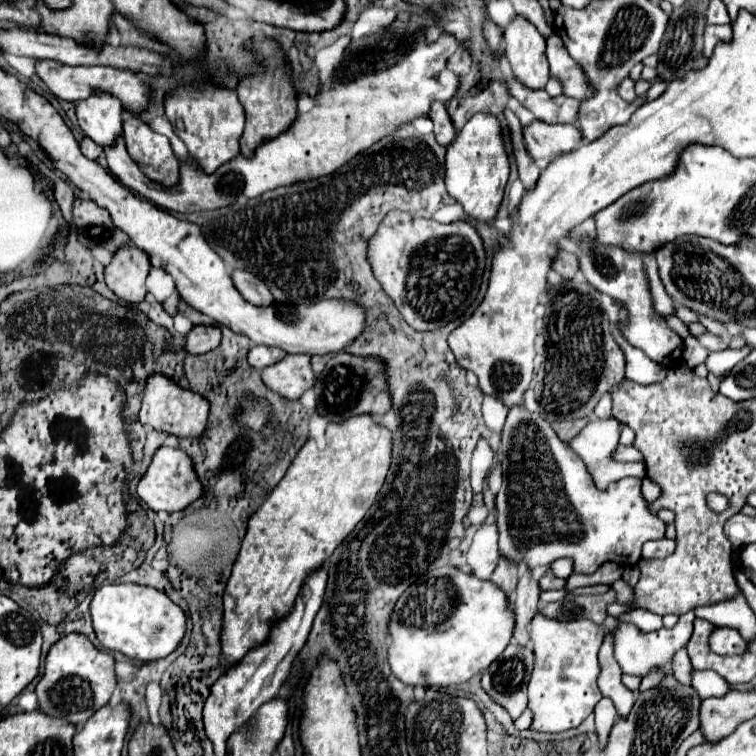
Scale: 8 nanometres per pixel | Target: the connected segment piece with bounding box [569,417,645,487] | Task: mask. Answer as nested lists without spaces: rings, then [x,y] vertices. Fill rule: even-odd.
[[[597,419],[588,423],[569,443],[575,453],[587,463],[595,485],[607,487],[609,483],[621,481],[625,477],[645,477],[643,463],[615,463],[609,459],[615,445],[619,443],[621,423],[611,419]]]

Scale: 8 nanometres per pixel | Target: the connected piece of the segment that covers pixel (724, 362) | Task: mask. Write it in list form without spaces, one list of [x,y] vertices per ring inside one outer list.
[[[745,345],[741,349],[723,349],[723,351],[717,351],[717,353],[709,353],[709,357],[705,359],[705,365],[711,373],[715,375],[723,375],[725,371],[731,371],[733,365],[737,365],[743,357],[747,357],[747,353],[751,353],[753,347]]]

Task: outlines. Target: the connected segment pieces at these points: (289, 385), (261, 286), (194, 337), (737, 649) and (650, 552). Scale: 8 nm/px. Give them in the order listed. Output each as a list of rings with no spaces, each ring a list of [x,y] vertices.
[[[287,355],[279,363],[265,367],[261,377],[269,389],[285,399],[299,399],[315,383],[309,355]]]
[[[235,269],[235,271],[231,271],[231,279],[233,279],[233,285],[237,287],[237,291],[249,303],[253,303],[253,305],[271,305],[273,303],[273,297],[271,297],[269,289],[265,287],[265,283],[257,277],[253,277],[251,273]]]
[[[195,325],[185,335],[185,351],[189,355],[203,355],[215,349],[221,341],[221,331],[213,325]]]
[[[715,627],[709,637],[709,647],[719,655],[741,655],[747,651],[747,643],[733,627]]]
[[[661,539],[661,541],[647,541],[643,545],[643,559],[651,561],[651,559],[665,559],[673,553],[675,549],[675,541],[671,539]]]

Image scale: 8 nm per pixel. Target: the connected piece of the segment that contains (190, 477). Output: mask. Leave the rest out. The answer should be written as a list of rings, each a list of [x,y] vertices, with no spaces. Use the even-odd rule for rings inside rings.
[[[159,447],[151,459],[151,465],[147,467],[145,475],[141,477],[137,485],[137,495],[153,509],[153,511],[181,511],[185,505],[193,503],[201,495],[201,483],[197,481],[197,475],[193,473],[191,457],[181,451],[179,447]]]

